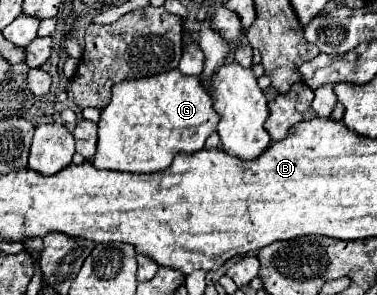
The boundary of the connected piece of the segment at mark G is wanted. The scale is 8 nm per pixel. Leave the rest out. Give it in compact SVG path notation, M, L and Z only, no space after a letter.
M175 68L159 76L123 80L113 86L111 104L101 110L97 152L91 158L91 164L97 168L117 170L117 172L135 172L135 174L161 172L171 166L173 158L179 152L187 152L187 154L199 152L205 140L213 132L217 132L217 124L219 124L219 114L215 112L213 102L197 76L185 76Z

